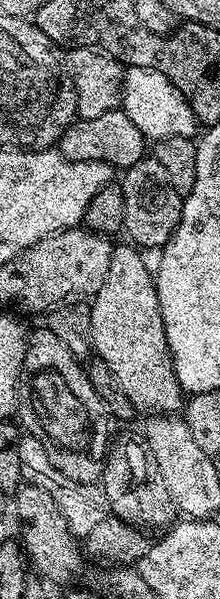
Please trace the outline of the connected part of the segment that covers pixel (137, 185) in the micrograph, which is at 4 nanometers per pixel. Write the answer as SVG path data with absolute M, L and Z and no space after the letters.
M145 156L137 164L122 171L121 189L124 196L124 218L122 229L139 248L161 248L173 236L183 216L183 198L169 184L165 167L157 164L154 156Z

